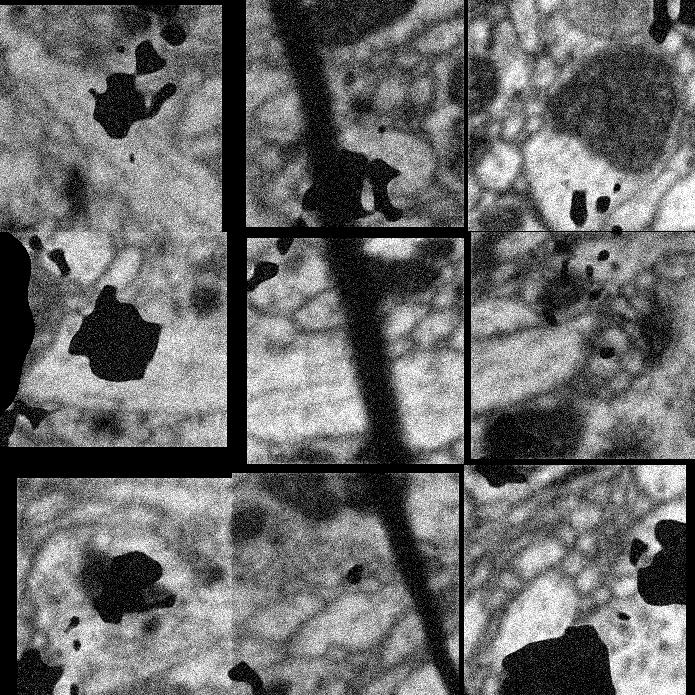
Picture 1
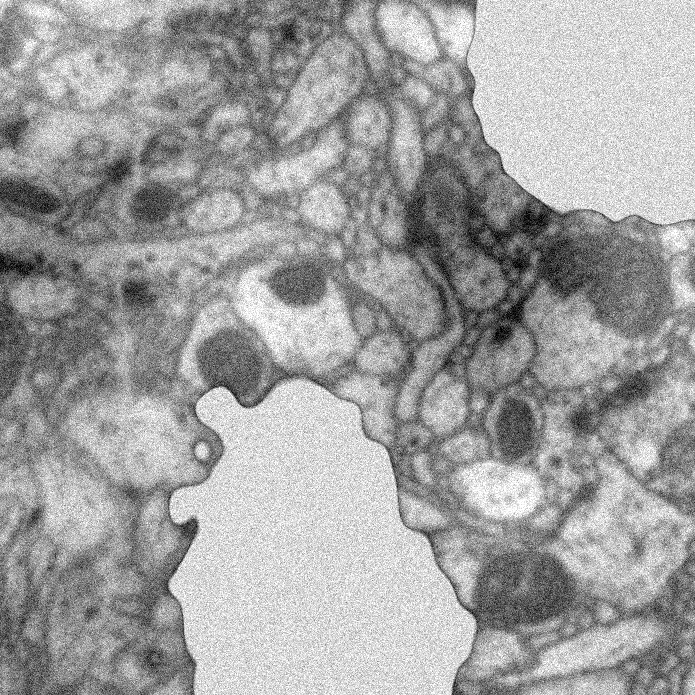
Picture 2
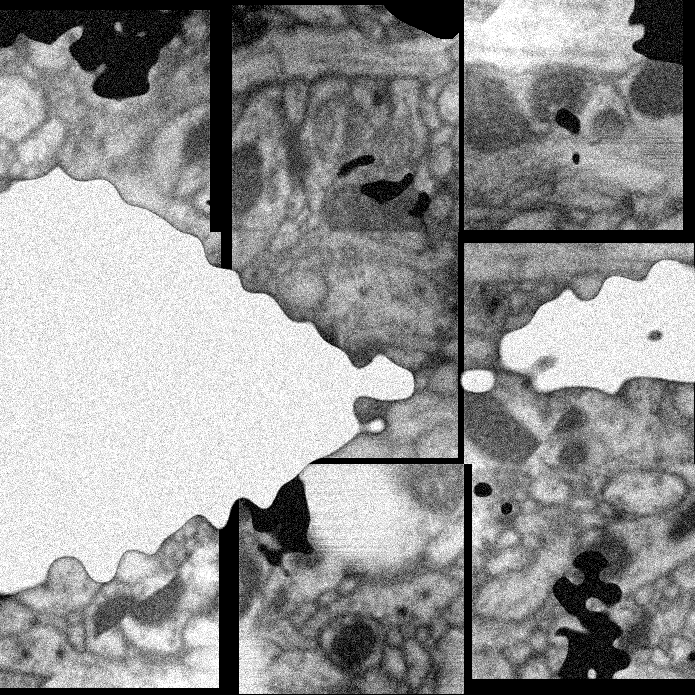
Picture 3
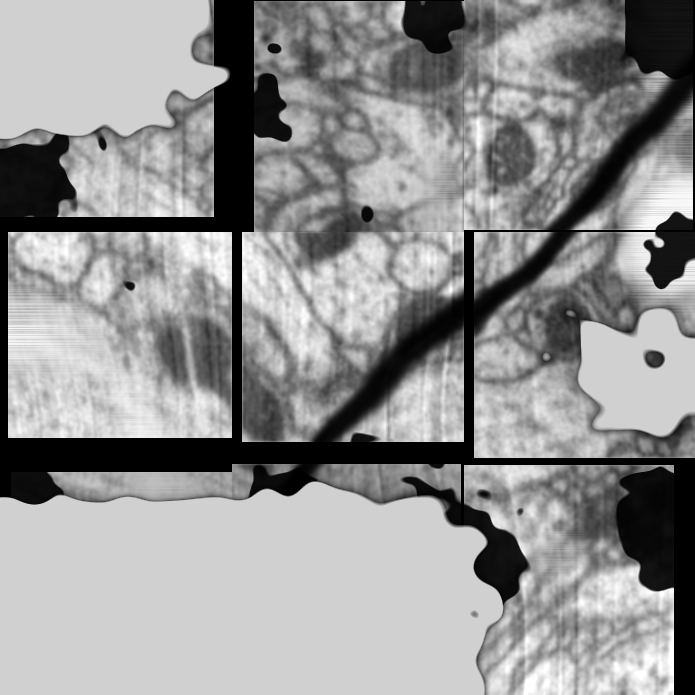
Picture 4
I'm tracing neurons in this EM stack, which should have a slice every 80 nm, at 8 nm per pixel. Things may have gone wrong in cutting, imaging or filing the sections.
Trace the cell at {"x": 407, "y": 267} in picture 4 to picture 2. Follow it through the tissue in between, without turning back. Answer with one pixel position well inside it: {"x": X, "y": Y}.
{"x": 386, "y": 352}

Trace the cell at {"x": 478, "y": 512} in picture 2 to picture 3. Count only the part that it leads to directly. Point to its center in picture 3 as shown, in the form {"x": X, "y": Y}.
{"x": 306, "y": 672}

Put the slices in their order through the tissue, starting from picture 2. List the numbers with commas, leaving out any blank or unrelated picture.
2, 3, 1, 4

